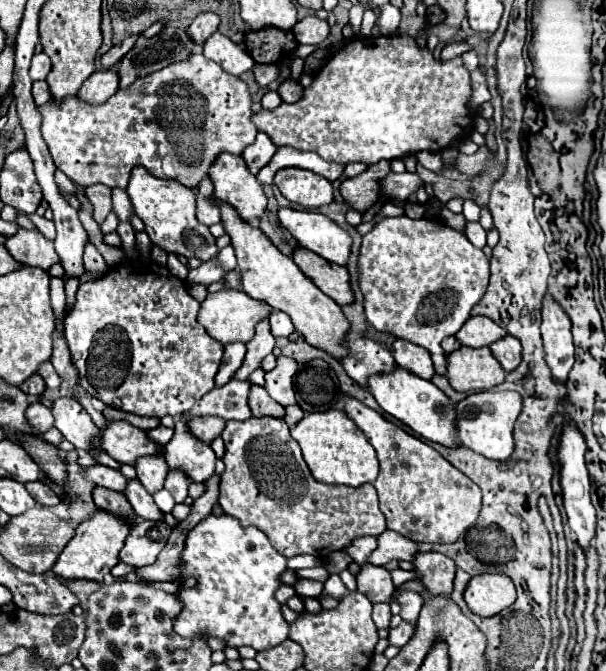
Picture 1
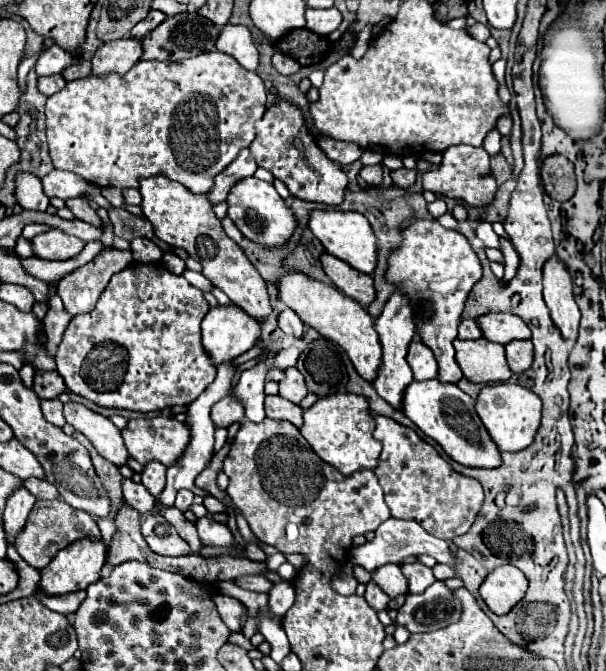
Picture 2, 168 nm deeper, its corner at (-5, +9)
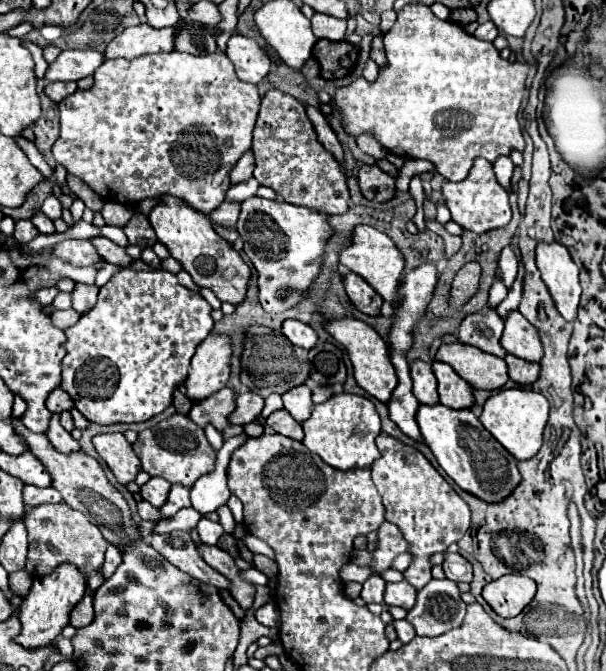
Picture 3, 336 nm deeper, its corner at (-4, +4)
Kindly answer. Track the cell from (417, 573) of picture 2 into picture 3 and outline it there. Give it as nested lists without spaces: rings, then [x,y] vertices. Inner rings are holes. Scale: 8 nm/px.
[[[387,434],[377,438],[377,448],[381,458],[371,466],[373,482],[383,498],[387,522],[399,526],[409,542],[407,552],[415,557],[415,562],[403,572],[403,576],[415,590],[421,590],[431,580],[429,556],[445,552],[451,544],[463,538],[471,526],[471,508],[417,448],[411,448]]]

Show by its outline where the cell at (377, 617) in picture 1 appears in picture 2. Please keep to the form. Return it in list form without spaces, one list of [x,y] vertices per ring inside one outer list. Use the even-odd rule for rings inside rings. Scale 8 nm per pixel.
[[[370,581],[370,583],[366,585],[364,599],[368,601],[368,605],[370,605],[374,611],[382,611],[382,609],[386,609],[386,605],[388,605],[388,601],[390,601],[390,597],[388,597],[388,595],[386,595],[374,581]]]

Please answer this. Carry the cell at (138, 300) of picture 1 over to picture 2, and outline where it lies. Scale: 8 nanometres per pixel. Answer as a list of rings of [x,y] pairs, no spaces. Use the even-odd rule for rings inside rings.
[[[162,261],[132,263],[128,269],[114,273],[90,313],[76,315],[70,321],[56,351],[56,371],[72,393],[100,407],[152,413],[164,407],[188,405],[216,377],[216,369],[208,365],[208,357],[200,349],[200,323],[208,311],[210,305],[204,293],[192,287],[182,275],[170,273]]]

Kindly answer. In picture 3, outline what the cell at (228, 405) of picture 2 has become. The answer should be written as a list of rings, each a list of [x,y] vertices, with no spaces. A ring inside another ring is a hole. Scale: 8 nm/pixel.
[[[251,392],[237,394],[235,398],[235,412],[229,416],[229,424],[249,424],[253,422],[263,410],[263,398]]]

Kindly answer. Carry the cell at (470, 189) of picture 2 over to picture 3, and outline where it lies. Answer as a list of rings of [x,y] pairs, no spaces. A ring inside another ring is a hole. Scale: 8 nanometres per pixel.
[[[475,158],[471,174],[465,180],[461,180],[461,182],[443,182],[441,194],[445,198],[445,204],[451,210],[451,220],[457,222],[459,226],[467,228],[467,230],[477,232],[477,234],[493,230],[493,228],[507,226],[509,220],[511,220],[509,194],[497,182],[493,166],[487,160],[483,160],[483,158]]]

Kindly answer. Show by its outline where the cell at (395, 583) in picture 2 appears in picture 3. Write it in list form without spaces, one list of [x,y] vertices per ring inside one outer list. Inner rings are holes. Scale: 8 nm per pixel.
[[[401,580],[401,582],[387,582],[387,588],[385,588],[385,602],[389,606],[401,606],[405,610],[409,610],[413,604],[415,604],[415,596],[417,596],[417,590]]]

